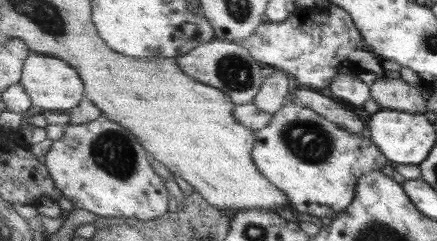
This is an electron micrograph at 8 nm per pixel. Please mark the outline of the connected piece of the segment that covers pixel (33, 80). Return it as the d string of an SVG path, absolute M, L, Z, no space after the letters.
M33 52L28 57L21 83L27 88L34 105L45 111L70 112L72 109L79 107L83 100L87 98L87 84L84 82L80 71L60 57Z

